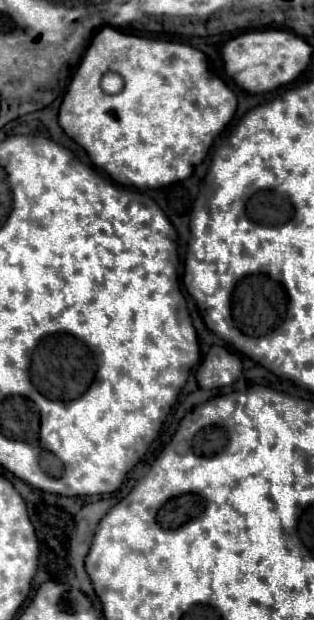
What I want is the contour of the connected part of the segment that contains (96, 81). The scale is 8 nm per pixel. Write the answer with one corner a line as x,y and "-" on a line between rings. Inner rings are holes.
104,27
92,39
68,85
58,111
58,123
62,131
88,153
92,163
104,169
116,183
138,189
158,189
192,175
194,159
196,165
202,163
214,139
232,119
236,105
236,95
224,79
210,73
202,51
184,43
144,39
-
108,71
118,73
124,79
124,89
116,95
106,95
100,87
100,79

